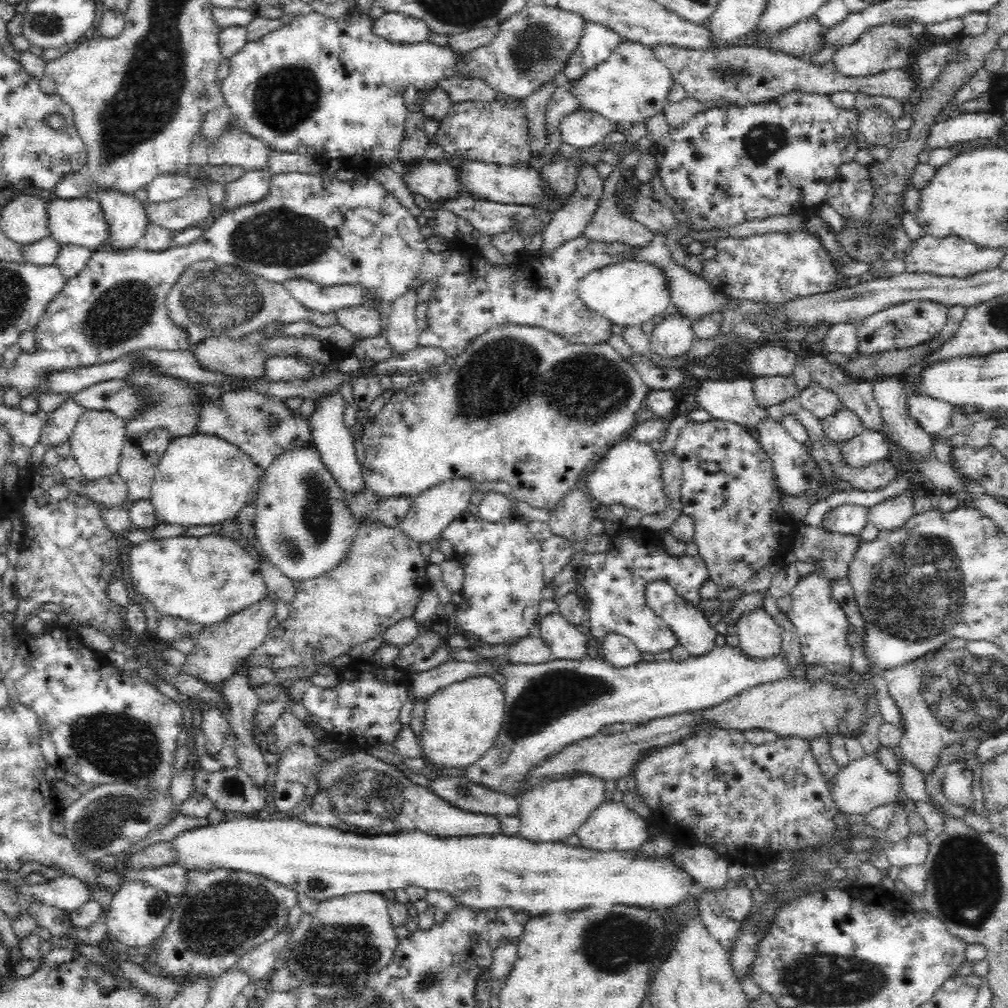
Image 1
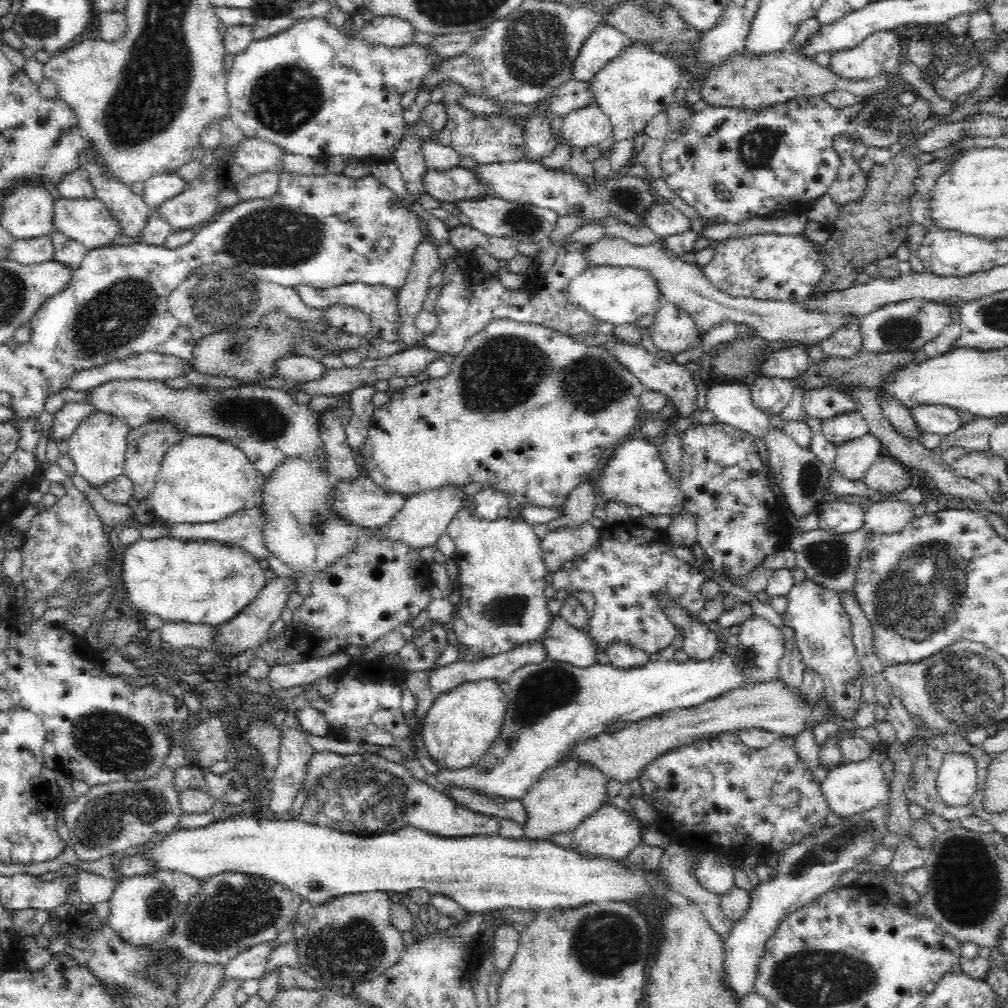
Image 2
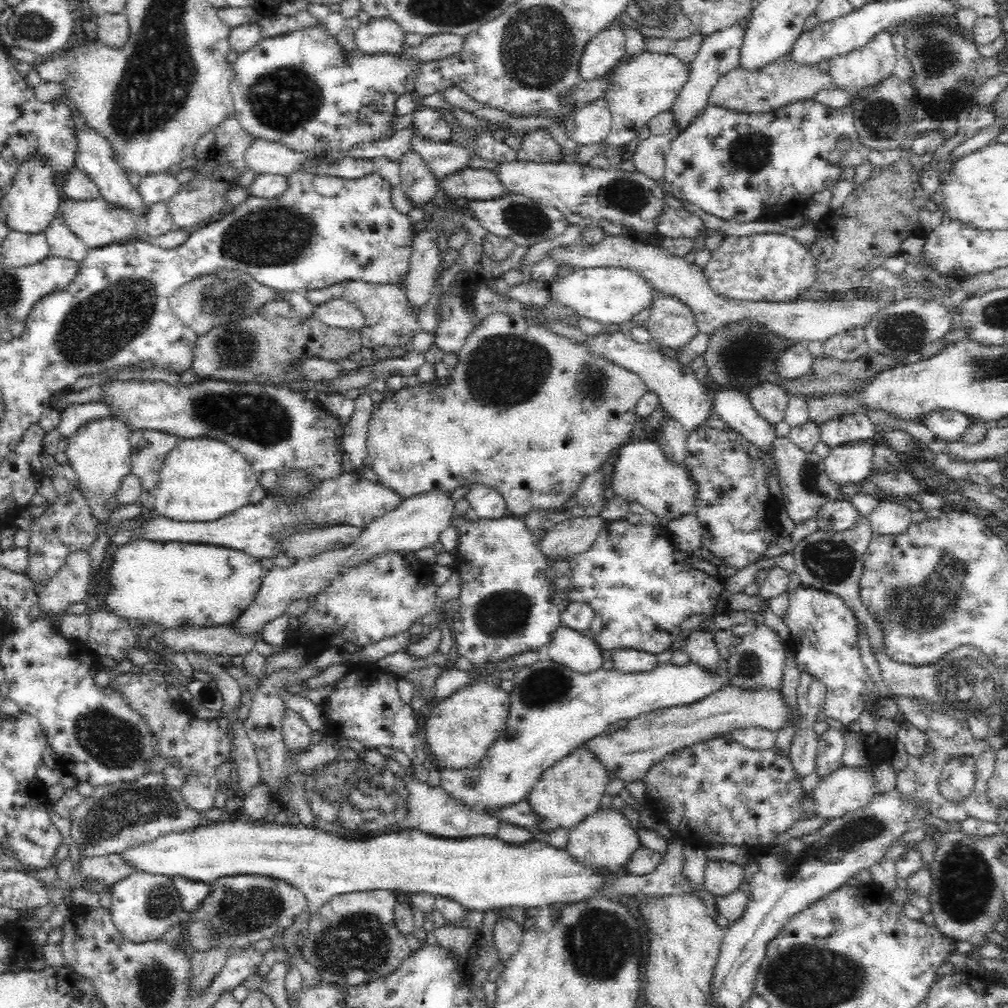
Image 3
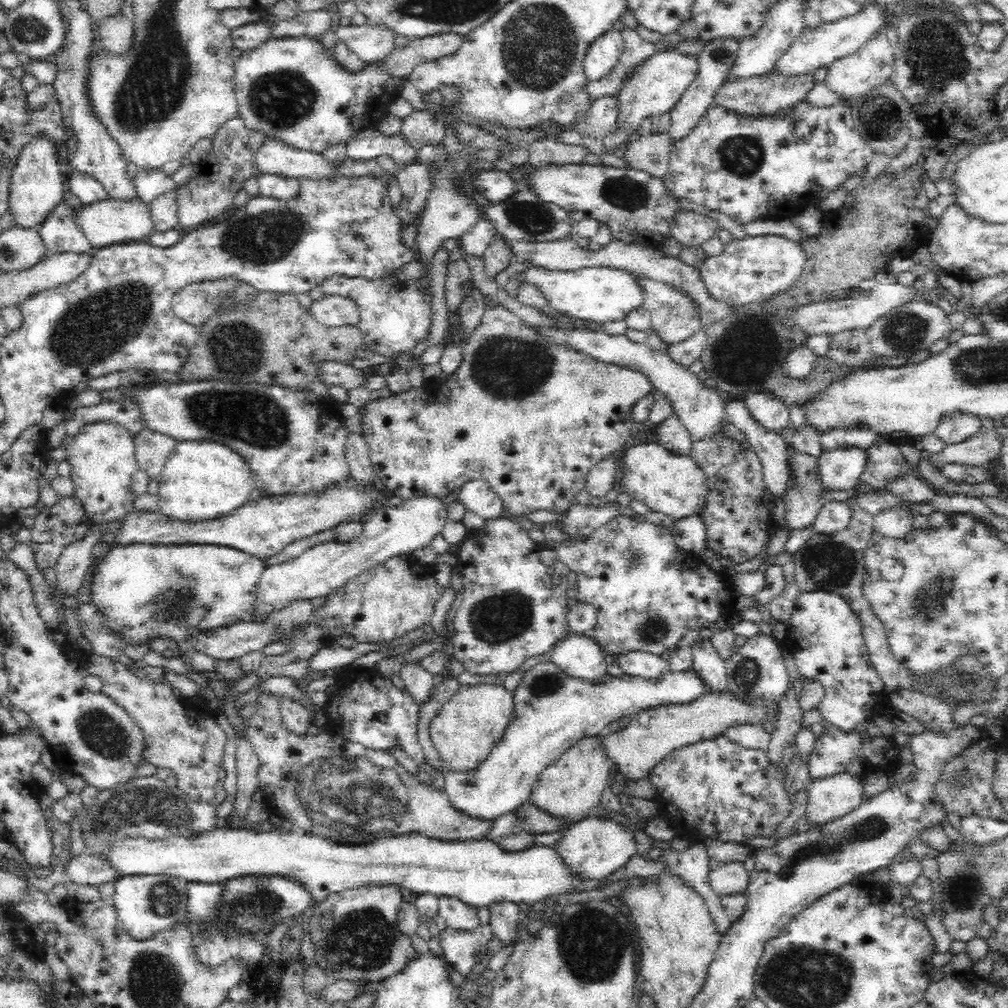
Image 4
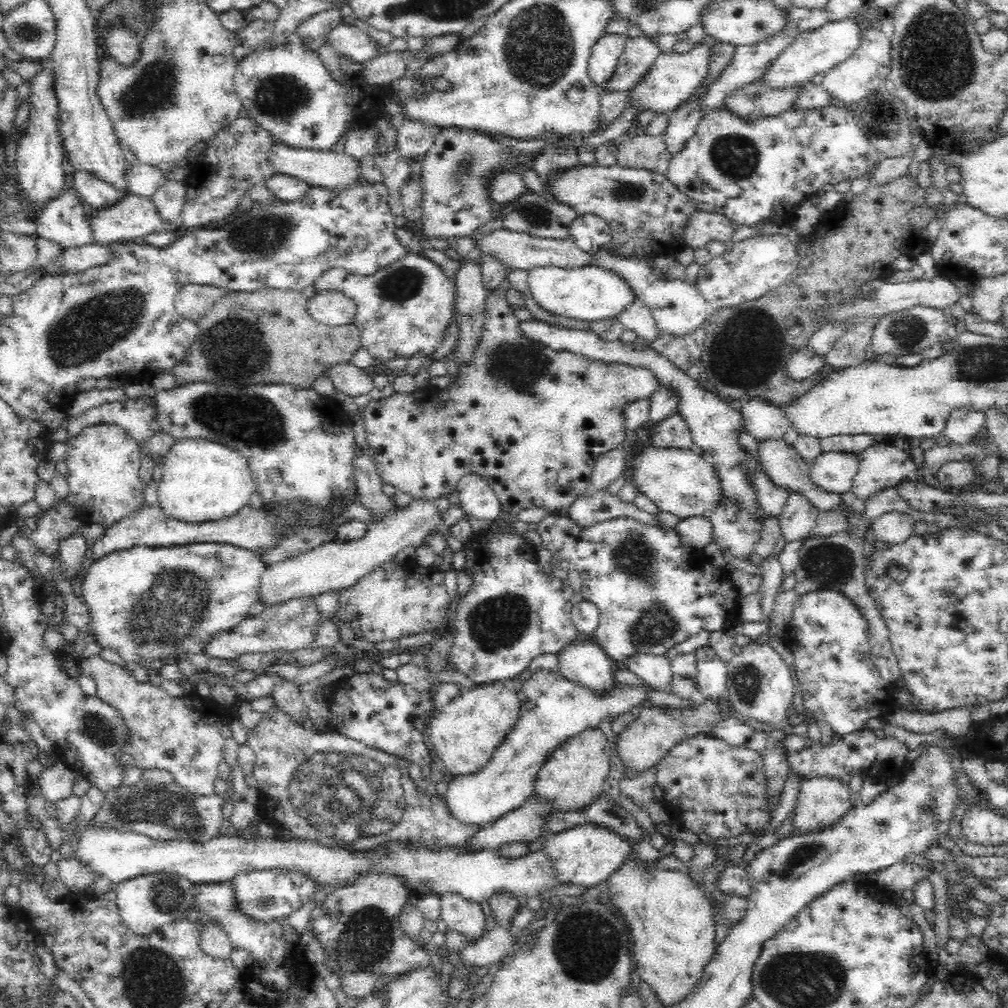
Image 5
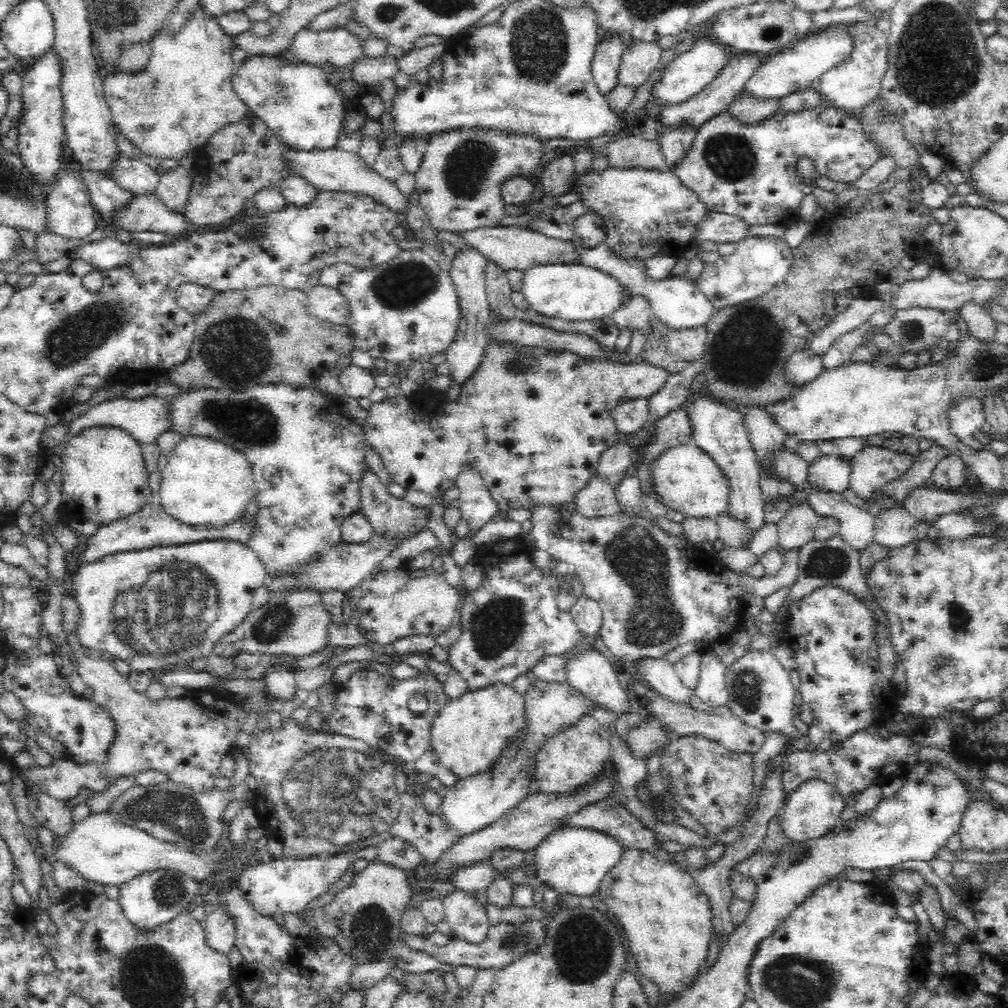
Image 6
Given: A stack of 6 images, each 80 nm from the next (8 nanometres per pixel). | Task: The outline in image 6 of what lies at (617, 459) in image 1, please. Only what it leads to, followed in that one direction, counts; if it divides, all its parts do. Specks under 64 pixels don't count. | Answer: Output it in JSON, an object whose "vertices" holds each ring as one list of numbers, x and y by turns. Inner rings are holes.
{"vertices":[[694,440,667,449,653,465,653,476,650,477,655,490,663,499,663,505,683,513,686,518,708,518,718,521,727,513,731,496,731,483,721,467]]}

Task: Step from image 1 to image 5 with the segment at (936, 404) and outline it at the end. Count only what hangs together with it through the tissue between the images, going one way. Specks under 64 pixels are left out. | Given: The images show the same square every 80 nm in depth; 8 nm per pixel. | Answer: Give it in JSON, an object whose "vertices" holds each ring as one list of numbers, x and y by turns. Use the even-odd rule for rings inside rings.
{"vertices":[[972,405,965,407,960,407,954,409,952,413,947,416,946,428,944,428,944,433,946,437,950,439,953,443,962,445,968,444,968,442,973,442,974,437,978,434,979,430,985,424,985,412,976,410]]}

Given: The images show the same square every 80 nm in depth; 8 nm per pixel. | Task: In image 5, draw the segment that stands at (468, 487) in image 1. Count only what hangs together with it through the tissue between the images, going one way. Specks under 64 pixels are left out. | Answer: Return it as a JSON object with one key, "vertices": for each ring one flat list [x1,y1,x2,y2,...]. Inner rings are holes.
{"vertices":[[413,499,407,507,400,508,396,515,389,515,378,523,371,522,365,538,361,540,324,543,320,548,300,554,292,560,284,560,267,567,259,586,260,601,264,607,274,606,292,598,315,598,351,588,360,578,370,575,375,568,390,560,402,547,422,546,428,534,439,530,444,534,446,526,442,523,441,512,436,504,433,501]]}

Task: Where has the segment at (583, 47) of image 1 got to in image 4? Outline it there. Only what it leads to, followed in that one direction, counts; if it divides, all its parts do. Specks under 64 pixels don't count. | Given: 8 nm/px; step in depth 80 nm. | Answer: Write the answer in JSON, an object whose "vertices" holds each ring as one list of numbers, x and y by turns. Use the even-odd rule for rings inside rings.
{"vertices":[[611,29,596,38,584,61,584,72,589,82,604,78,618,64,624,50,621,30]]}

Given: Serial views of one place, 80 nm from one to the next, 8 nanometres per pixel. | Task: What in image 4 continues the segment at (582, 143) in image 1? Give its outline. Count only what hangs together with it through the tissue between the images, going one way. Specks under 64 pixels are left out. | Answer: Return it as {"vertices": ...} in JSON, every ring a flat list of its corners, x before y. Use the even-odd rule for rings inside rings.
{"vertices":[[614,95,599,96,592,105,588,117,572,130,585,138,602,140,618,126,620,99]]}

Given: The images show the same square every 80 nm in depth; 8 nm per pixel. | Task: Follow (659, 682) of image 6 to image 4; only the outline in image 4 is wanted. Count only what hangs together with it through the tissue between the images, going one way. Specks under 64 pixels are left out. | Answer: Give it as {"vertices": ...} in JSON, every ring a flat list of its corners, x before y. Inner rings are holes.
{"vertices":[[646,651,626,652,617,660,621,672,642,680,658,680,669,668,668,663,660,655]]}

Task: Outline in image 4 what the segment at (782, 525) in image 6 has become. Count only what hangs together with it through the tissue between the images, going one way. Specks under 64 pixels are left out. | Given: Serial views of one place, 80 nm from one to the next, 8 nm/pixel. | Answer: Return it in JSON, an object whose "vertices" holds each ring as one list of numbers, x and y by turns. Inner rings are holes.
{"vertices":[[791,448,791,454,793,454,793,458,789,462,792,464,796,483,793,483,793,488,783,495,783,501,785,502,784,523,786,524,786,529,784,530,789,535,813,527,819,510,828,502,848,502,850,496,858,495,856,487,850,490,826,490,826,488,822,487,822,483,818,481,818,459,796,453,794,448]]}

